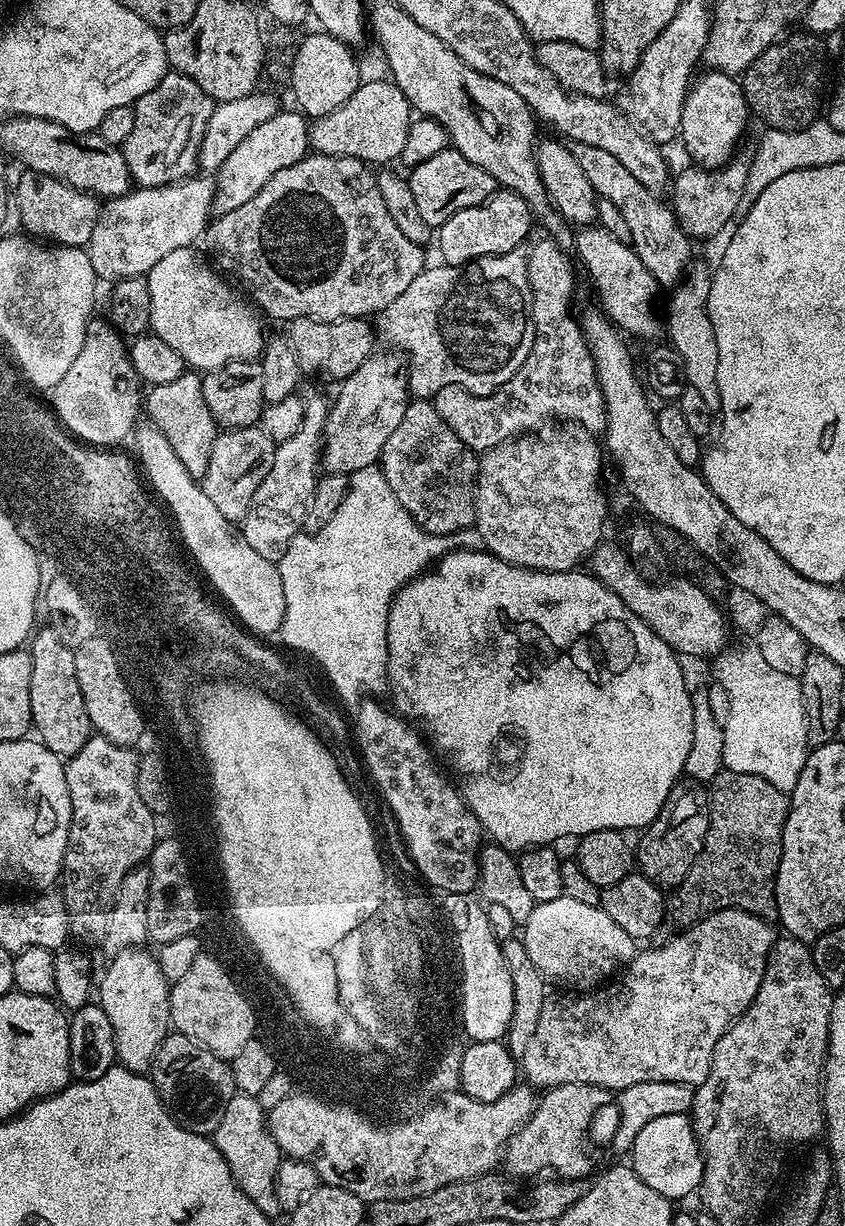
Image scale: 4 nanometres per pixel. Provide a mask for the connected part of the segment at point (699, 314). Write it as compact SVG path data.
M689 263L684 279L671 289L668 300L668 313L662 319L666 329L667 343L672 345L678 354L682 354L682 370L686 370L688 387L702 394L706 406L719 409L718 394L718 342L714 342L714 326L708 317L708 299L712 285L712 272L704 264Z

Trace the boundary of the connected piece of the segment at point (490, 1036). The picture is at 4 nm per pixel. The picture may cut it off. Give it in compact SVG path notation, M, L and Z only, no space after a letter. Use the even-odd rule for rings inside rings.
M450 892L443 897L442 916L452 927L452 936L456 939L454 952L459 960L461 974L460 1010L464 1024L464 1034L469 1041L503 1041L508 1035L510 1016L514 1014L514 982L510 982L510 970L502 958L501 941L494 938L490 930L488 909L479 899L471 900L471 895L462 892Z

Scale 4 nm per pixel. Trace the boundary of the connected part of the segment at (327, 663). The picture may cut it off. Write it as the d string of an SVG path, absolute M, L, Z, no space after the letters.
M376 464L366 466L362 470L351 473L348 493L346 498L342 498L342 506L338 506L338 510L330 518L330 522L326 522L326 526L322 526L316 532L308 532L293 538L290 546L286 546L286 550L281 554L278 567L280 577L282 578L282 590L286 594L286 614L284 621L280 627L279 639L284 639L284 644L288 648L293 648L296 652L305 652L312 660L320 663L322 671L328 675L328 680L332 683L332 688L344 700L359 701L365 694L380 694L380 692L389 687L388 683L388 642L386 640L386 628L388 626L388 615L390 614L390 606L392 600L396 597L404 585L416 579L421 572L427 572L429 567L436 563L445 552L456 550L476 550L481 547L480 533L475 530L467 532L455 532L453 536L439 536L438 534L430 534L422 526L418 526L418 522L414 522L414 518L406 510L406 506L402 506L402 502L398 502L398 498L394 494L394 490L390 490L390 482L386 482L384 472Z

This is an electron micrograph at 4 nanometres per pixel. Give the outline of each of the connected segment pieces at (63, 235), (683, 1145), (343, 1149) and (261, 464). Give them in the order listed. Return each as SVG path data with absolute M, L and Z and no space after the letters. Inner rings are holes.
M27 170L21 173L20 181L15 181L14 184L21 229L29 237L51 242L56 246L84 248L88 245L90 234L94 234L94 222L102 207L101 201L91 192L80 192L53 176Z
M662 1114L662 1118L654 1118L634 1138L634 1146L630 1153L630 1166L650 1186L650 1190L658 1190L666 1199L679 1202L683 1196L697 1191L702 1182L704 1159L692 1129L691 1119L685 1114Z
M524 1082L517 1083L515 1088L494 1102L478 1102L457 1090L445 1095L442 1102L423 1109L418 1114L421 1116L413 1120L384 1125L375 1124L370 1117L363 1116L348 1104L335 1104L332 1100L299 1092L282 1098L278 1106L267 1109L268 1129L274 1142L278 1142L281 1153L287 1159L312 1164L323 1183L350 1190L350 1194L358 1194L358 1198L365 1202L414 1198L430 1194L450 1182L469 1180L493 1171L497 1167L495 1164L501 1163L508 1139L529 1120L538 1099L537 1093Z
M259 426L217 431L214 446L210 446L210 466L206 466L202 487L206 498L214 502L222 518L233 522L244 521L254 490L262 486L262 478L266 478L266 474L270 474L270 466L274 466L276 445L277 441L271 440Z

